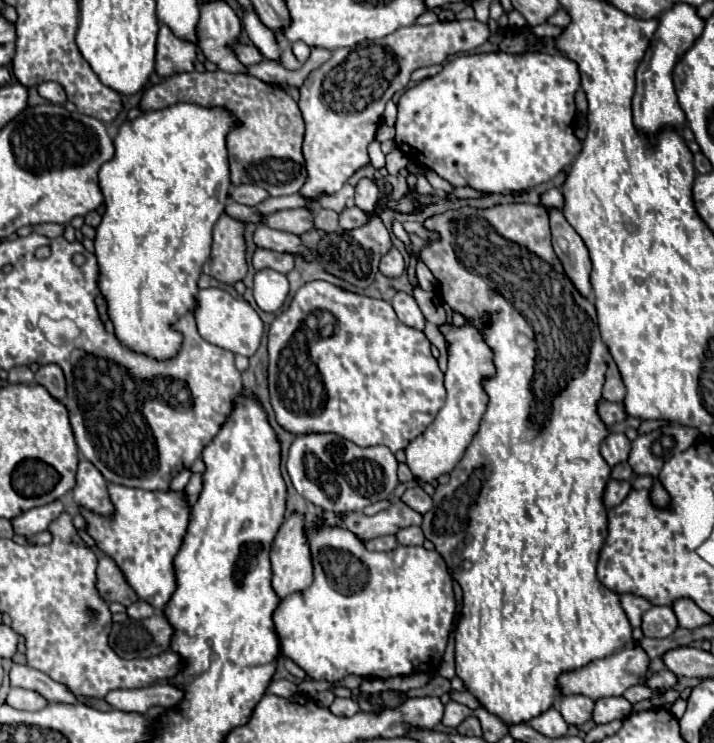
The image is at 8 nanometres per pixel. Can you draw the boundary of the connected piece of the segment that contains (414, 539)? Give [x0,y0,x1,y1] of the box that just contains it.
[396,527,424,545]

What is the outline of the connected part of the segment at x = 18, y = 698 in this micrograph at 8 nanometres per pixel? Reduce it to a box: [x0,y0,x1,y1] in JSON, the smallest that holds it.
[6,687,48,711]

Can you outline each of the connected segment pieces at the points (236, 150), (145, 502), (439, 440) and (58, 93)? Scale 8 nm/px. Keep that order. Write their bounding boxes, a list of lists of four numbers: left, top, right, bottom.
[[142,71,306,197],[80,483,190,609],[406,323,494,483],[38,81,66,105]]

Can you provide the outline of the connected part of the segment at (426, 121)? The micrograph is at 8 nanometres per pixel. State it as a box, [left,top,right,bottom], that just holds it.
[396,53,580,193]

